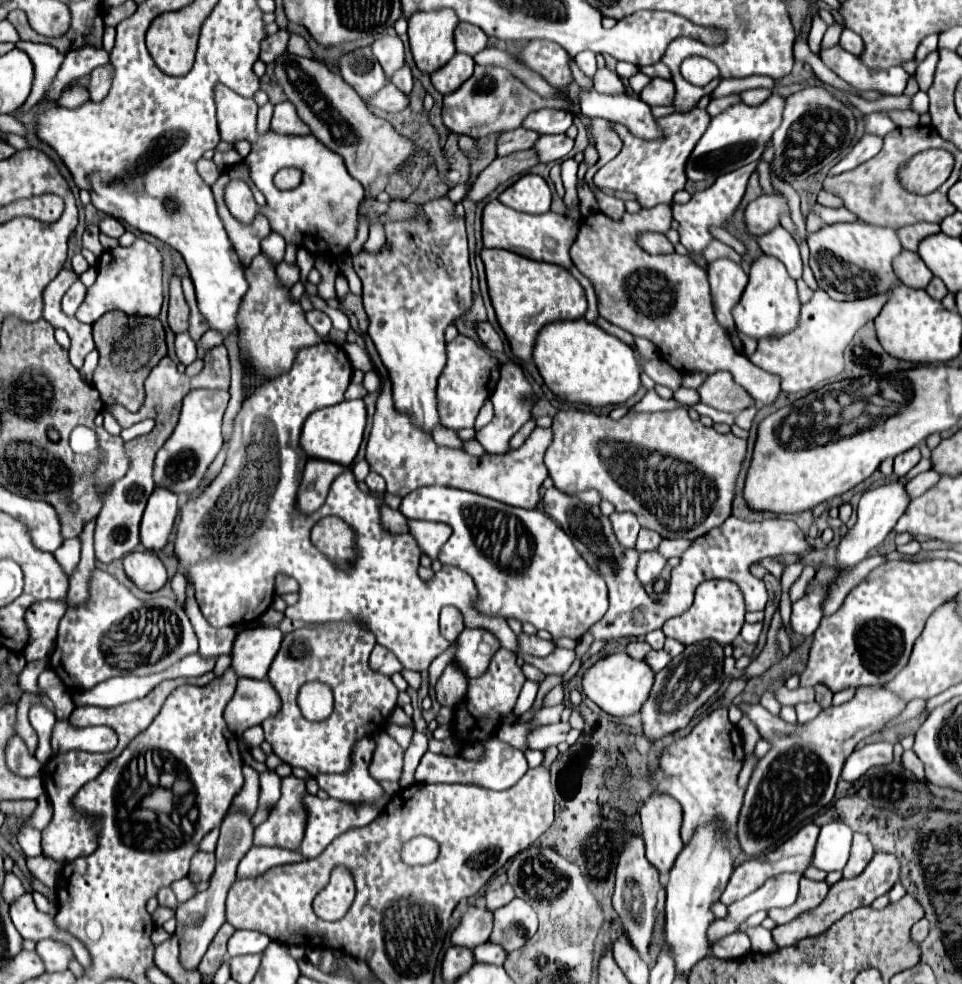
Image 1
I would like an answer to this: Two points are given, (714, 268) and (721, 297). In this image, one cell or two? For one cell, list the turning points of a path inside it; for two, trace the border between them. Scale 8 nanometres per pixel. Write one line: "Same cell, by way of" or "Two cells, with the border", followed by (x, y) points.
Same cell, by way of (717, 291)

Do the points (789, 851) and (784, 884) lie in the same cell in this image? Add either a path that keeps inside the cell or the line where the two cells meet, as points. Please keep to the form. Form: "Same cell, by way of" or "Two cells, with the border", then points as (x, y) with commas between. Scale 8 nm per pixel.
Two cells, with the border (733, 903), (745, 898), (748, 894), (752, 894), (762, 884), (765, 884), (766, 880), (774, 876), (785, 873), (801, 875)

